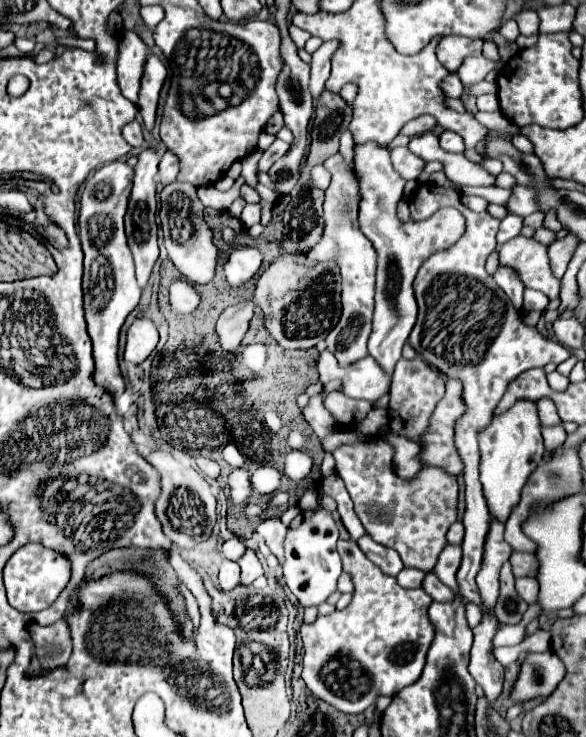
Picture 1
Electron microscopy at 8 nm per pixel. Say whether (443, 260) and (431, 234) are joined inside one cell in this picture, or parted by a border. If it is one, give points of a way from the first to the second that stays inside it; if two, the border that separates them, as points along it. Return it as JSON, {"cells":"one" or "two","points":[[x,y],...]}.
{"cells":"two","points":[[418,272],[422,263],[429,259],[430,255],[451,247],[460,240],[462,235]]}

